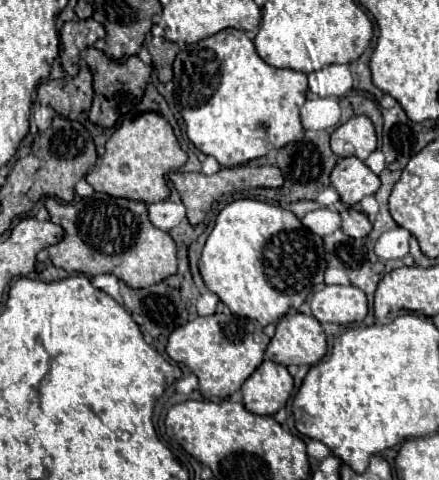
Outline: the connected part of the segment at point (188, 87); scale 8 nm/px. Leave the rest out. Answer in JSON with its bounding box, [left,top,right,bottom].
[173,29,307,167]

